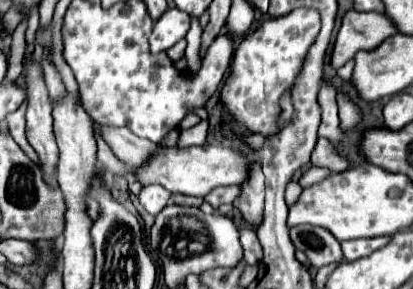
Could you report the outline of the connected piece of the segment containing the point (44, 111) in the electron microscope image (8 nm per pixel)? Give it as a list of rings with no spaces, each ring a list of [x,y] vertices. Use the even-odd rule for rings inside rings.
[[[32,61],[28,65],[28,111],[26,111],[26,137],[40,159],[40,169],[48,185],[56,183],[58,145],[52,133],[52,105],[44,85],[42,71]]]

